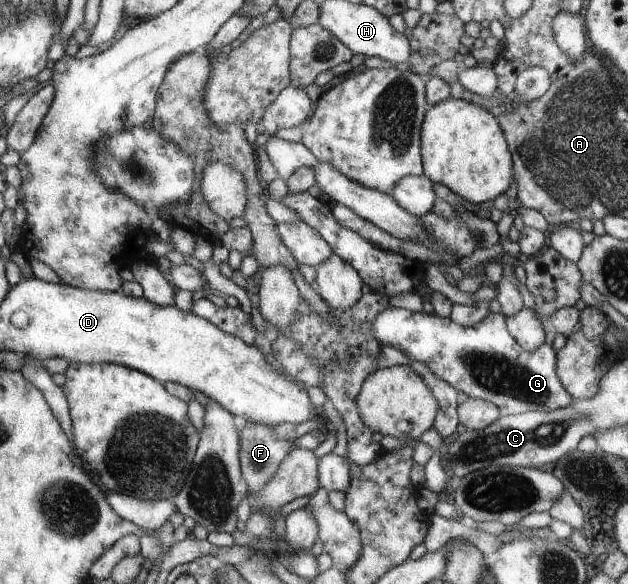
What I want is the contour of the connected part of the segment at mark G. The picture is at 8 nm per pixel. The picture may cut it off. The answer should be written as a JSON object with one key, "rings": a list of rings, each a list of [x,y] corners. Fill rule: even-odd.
{"rings":[[[389,306],[382,311],[374,325],[374,337],[381,346],[400,349],[404,355],[426,365],[438,379],[446,381],[454,389],[462,391],[469,397],[480,398],[501,408],[502,416],[520,415],[530,411],[558,411],[572,405],[573,397],[562,385],[557,372],[557,351],[550,345],[542,344],[536,351],[526,351],[509,331],[506,317],[500,313],[490,312],[482,321],[464,327],[450,317],[441,317],[437,313],[426,311],[412,312],[405,308]]]}

